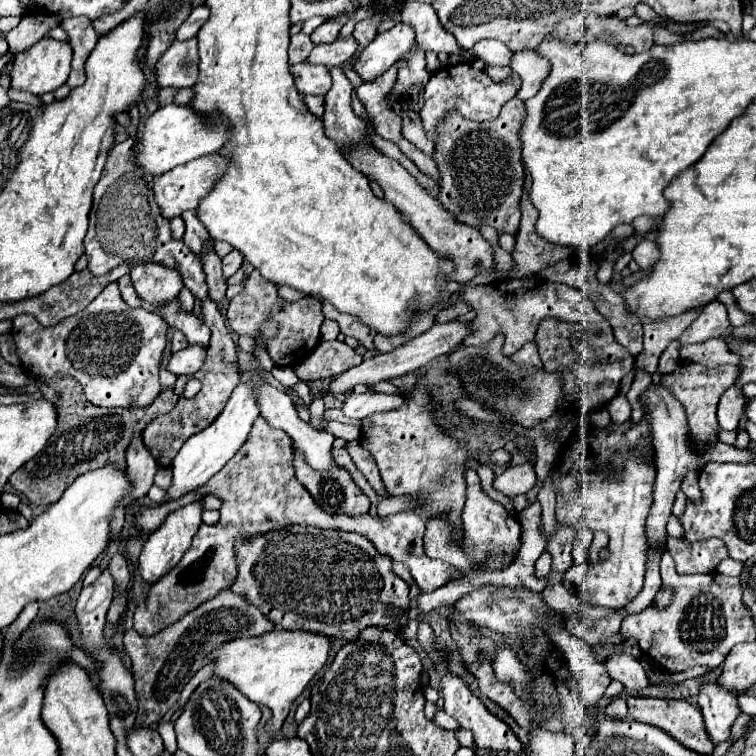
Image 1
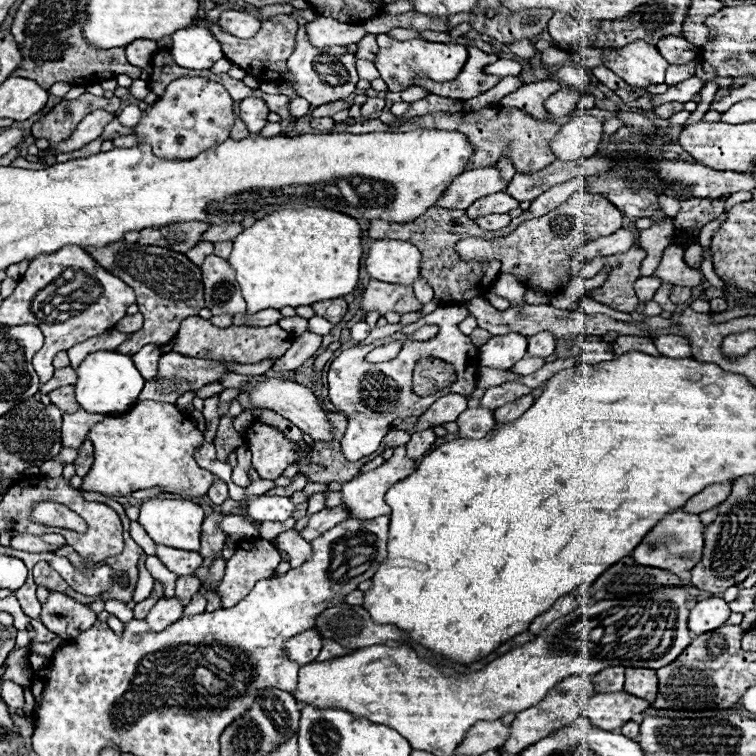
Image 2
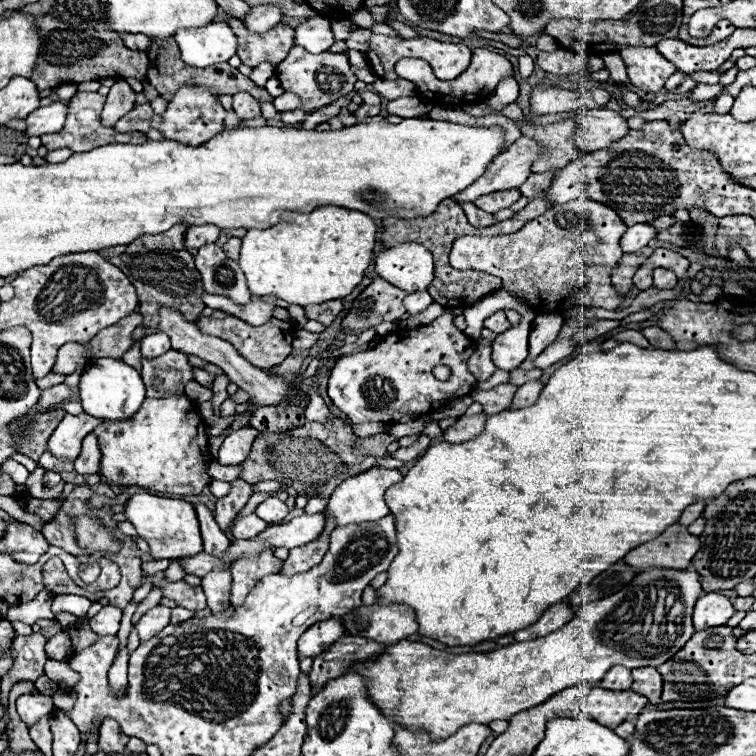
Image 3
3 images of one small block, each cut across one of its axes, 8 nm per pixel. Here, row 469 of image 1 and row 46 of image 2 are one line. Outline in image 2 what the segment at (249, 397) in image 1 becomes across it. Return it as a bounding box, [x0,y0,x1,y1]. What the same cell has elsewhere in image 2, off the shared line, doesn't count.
[170,24,224,70]

